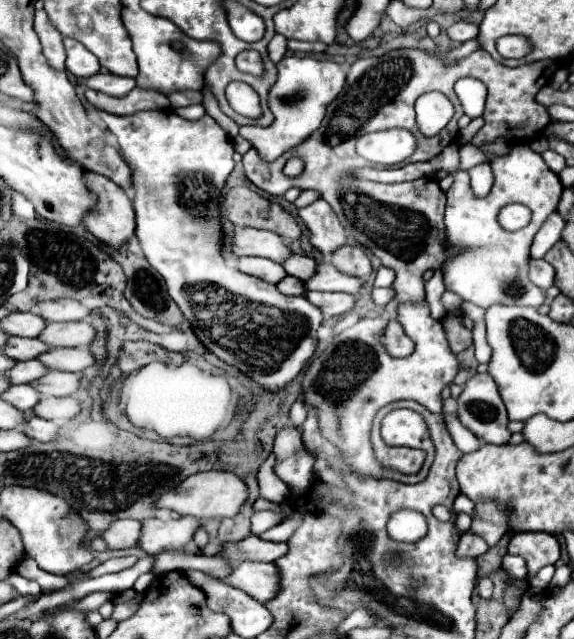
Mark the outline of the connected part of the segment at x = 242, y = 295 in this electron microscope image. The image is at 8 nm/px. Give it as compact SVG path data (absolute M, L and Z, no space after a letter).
M164 109L138 111L130 117L100 113L100 117L110 133L114 133L122 157L134 169L132 183L136 189L136 239L148 263L164 277L168 295L180 307L194 335L210 353L254 379L266 391L276 393L284 389L314 355L316 329L320 327L322 311L310 305L304 297L282 295L276 285L252 275L244 275L224 263L220 255L220 191L230 171L234 169L232 139L218 127L218 123L210 115L188 121L174 111Z

